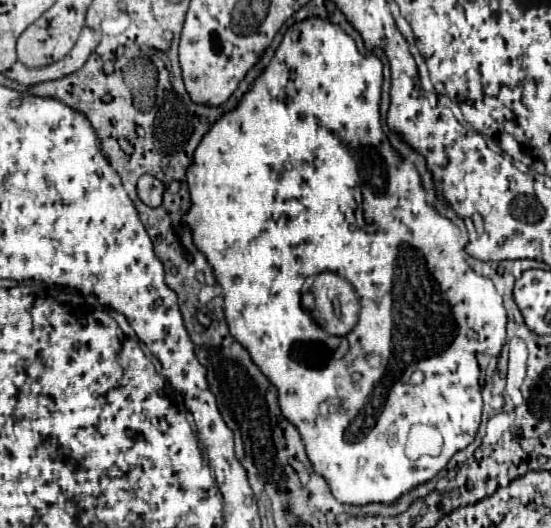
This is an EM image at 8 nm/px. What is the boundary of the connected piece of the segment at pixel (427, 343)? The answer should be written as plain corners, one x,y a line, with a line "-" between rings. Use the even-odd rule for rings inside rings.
309,17
305,21
297,23
297,39
293,33
285,33
281,45
277,47
277,53
271,57
271,63
263,73
253,81
251,89
239,99
237,107
225,115
221,115
211,129
203,135
201,143
195,149
193,163
187,167
187,185
191,195
191,207
185,213
185,223
191,227
193,243
195,247
207,257
209,265
213,267
215,279
223,289
225,305
223,313
229,325
231,335
249,351
253,363
261,369
261,373
277,387
279,395
279,407
283,417
297,427
307,457
313,465
313,471
321,475
333,497
339,503
347,505
369,505
369,503
385,503
393,505
399,501
405,493
411,489
431,481
441,469
445,469
447,461
461,449
473,443
475,433
481,423
481,411
483,411
483,399
481,391
485,383
491,379
493,371
497,369
501,349
505,345
505,325
507,325
507,311
503,307
503,299
497,293
493,281
489,277
477,275
467,263
465,263
465,251
461,243
461,233
457,225
449,219
437,213
427,201
425,201
425,187
421,183
421,175
413,163
403,163
403,157
391,147
387,135
381,129
381,61
377,55
361,55
357,51
355,41
337,25
319,17
-
433,235
439,235
443,243
435,241
-
445,241
455,241
459,251
445,251
-
323,271
337,273
339,277
345,277
357,291
361,311
359,311
359,323
357,327
345,335
345,341
349,343
347,353
341,359
333,359
333,351
339,345
339,337
333,337
325,333
303,309
301,305
301,287
305,277
319,275
-
371,353
377,353
381,357
381,365
373,367
369,365
367,357
-
413,371
421,371
425,375
421,385
407,385
405,381
-
415,423
427,423
435,425
443,435
443,453
439,457
421,457
417,461
411,461
405,457
405,443
407,433
411,425

